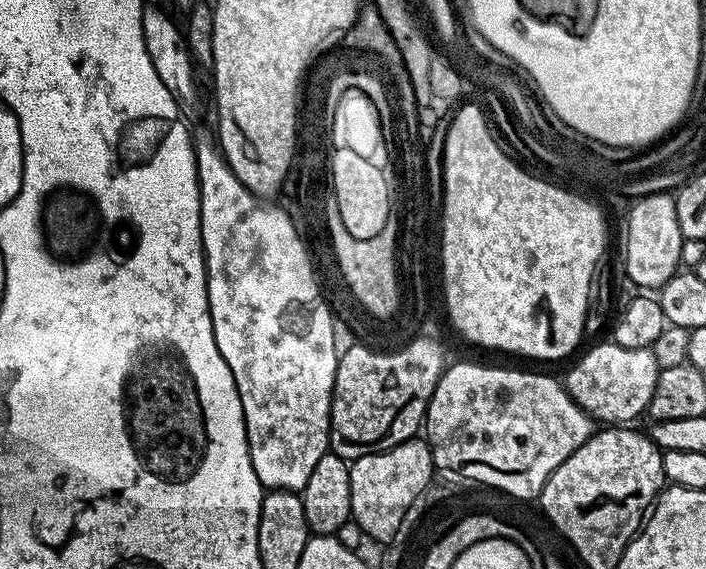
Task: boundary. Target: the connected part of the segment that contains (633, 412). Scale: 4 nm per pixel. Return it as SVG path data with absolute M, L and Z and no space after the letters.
M615 342L607 343L594 345L576 365L567 369L572 375L572 388L568 393L593 421L604 426L624 426L647 413L661 368L652 348L627 348Z

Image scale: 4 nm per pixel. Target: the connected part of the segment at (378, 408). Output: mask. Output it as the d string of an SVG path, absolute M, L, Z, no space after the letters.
M427 340L412 344L397 356L382 356L360 344L345 352L343 349L336 362L332 391L332 428L328 432L331 451L351 462L413 439L421 431L434 386L438 386L436 374L442 375L444 370L440 365L440 349Z

